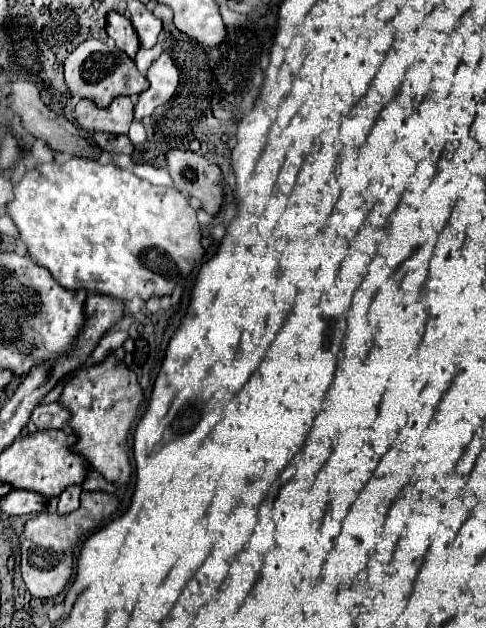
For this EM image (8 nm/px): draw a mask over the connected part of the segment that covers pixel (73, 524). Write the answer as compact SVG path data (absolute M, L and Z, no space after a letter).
M82 493L82 505L78 511L68 513L60 517L58 513L38 513L32 517L24 533L20 535L22 547L20 547L20 569L22 569L22 579L28 587L28 591L34 597L56 597L58 593L64 591L64 587L72 579L72 567L74 567L74 547L80 539L88 537L92 531L98 529L98 525L108 519L114 511L118 509L118 499L114 495L106 495L106 515L104 515L104 493Z

